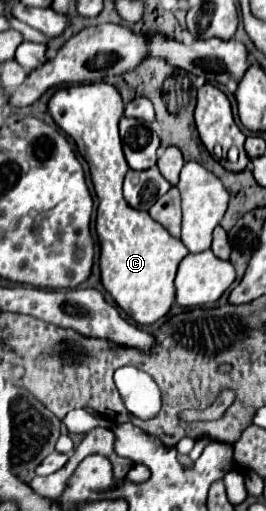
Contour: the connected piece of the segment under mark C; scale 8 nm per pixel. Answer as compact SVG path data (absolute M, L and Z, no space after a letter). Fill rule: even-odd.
M85 83L85 85L73 85L59 89L49 99L49 113L55 119L55 123L73 137L77 143L79 153L85 157L91 169L91 179L95 185L95 193L99 199L97 207L97 233L101 243L101 283L107 289L107 293L115 299L115 303L139 325L153 325L161 317L165 317L173 303L175 303L175 273L179 263L189 255L187 247L181 239L175 239L165 227L161 227L157 221L149 217L147 211L137 211L127 205L123 199L123 179L129 171L129 165L123 157L123 145L119 137L119 119L123 117L123 99L121 93L111 83Z

